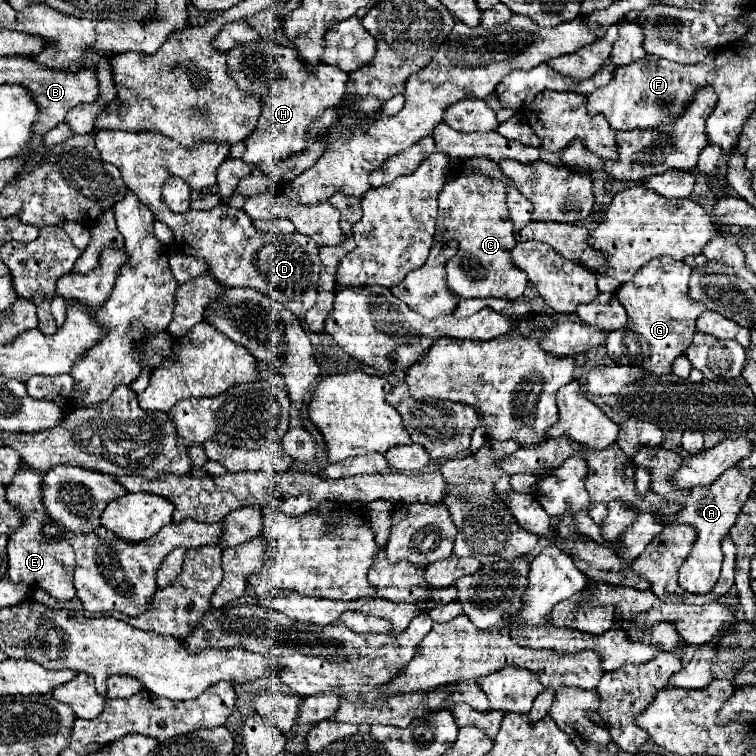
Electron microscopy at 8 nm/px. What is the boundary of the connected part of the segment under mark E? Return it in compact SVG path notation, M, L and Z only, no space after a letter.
M23 468L15 474L13 484L7 488L7 502L23 514L23 524L9 536L7 554L9 554L9 572L7 576L13 582L29 584L31 588L43 588L51 592L57 600L71 600L75 596L73 586L73 568L75 568L75 554L71 544L59 534L59 536L45 536L43 526L55 524L55 520L47 514L43 502L41 502L41 486L43 476L35 470Z

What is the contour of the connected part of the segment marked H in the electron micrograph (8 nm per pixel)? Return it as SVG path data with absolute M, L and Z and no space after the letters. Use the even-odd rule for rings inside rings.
M263 40L255 44L243 44L241 48L227 52L227 62L229 74L237 86L263 98L257 130L245 140L247 150L243 160L253 164L261 160L283 160L295 152L301 152L307 146L307 132L311 130L311 124L317 122L327 108L343 102L349 82L349 72L331 68L327 64L307 70L297 50L279 44L267 44Z

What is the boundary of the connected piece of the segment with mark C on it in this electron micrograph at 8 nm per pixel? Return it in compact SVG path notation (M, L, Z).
M465 170L459 178L447 182L439 194L439 218L437 218L439 232L435 240L457 240L459 250L447 262L447 286L459 298L503 298L515 302L523 296L527 286L527 276L511 262L511 248L515 246L513 238L513 224L507 212L507 184L501 180L487 178L479 170Z

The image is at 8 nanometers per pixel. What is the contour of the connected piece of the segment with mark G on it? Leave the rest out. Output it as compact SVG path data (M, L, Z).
M657 256L649 260L639 272L619 288L617 298L627 310L629 322L625 330L611 332L607 336L607 352L615 364L639 366L651 374L663 376L671 372L671 364L677 356L685 354L693 334L697 332L695 320L705 310L703 304L695 304L687 296L687 284L691 266L671 256Z

